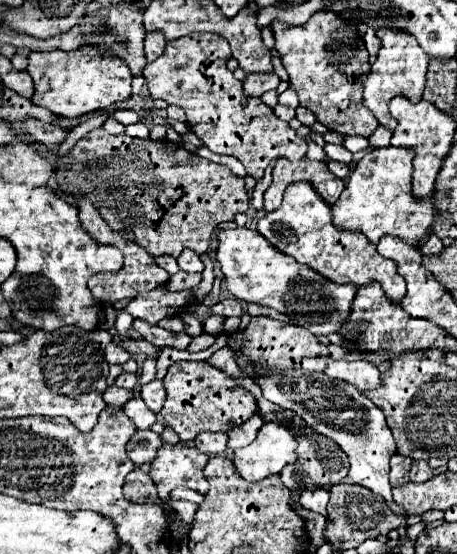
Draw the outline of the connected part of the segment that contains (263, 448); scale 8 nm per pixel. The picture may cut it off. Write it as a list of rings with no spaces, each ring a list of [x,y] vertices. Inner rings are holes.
[[[278,421],[264,423],[262,429],[258,431],[258,437],[248,447],[242,447],[242,449],[234,451],[234,465],[236,465],[238,473],[246,481],[260,481],[268,475],[280,473],[286,465],[298,465],[298,453],[296,453],[298,435],[300,433],[286,423],[278,423]]]

